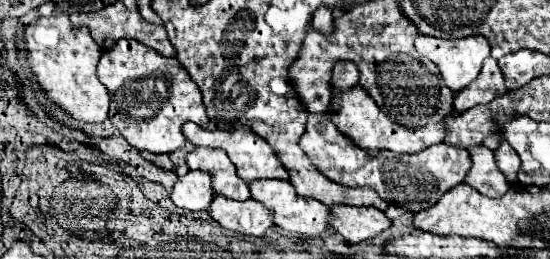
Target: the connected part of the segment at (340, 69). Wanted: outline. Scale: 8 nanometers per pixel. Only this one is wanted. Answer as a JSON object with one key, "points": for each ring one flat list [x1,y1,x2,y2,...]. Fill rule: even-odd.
{"points":[[350,60,336,62,336,66,332,70,332,86,334,88,356,86,358,80,360,80,360,70,356,68,356,64,352,64]]}

